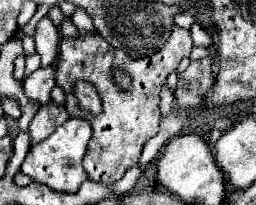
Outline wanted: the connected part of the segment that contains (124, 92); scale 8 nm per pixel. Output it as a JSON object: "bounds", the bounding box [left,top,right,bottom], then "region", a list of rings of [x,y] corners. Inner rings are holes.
{"bounds":[55,27,193,183],"region":[[[173,27],[173,33],[169,41],[165,43],[163,49],[153,53],[151,57],[145,59],[127,59],[123,51],[117,51],[115,47],[109,47],[101,35],[79,35],[77,39],[61,39],[59,43],[59,57],[55,61],[57,65],[57,85],[63,87],[65,97],[67,97],[67,111],[71,117],[83,117],[91,123],[93,135],[87,145],[87,153],[83,157],[83,167],[89,175],[91,181],[97,183],[115,183],[119,181],[125,171],[133,165],[137,165],[141,149],[147,139],[151,139],[159,131],[159,91],[169,77],[179,65],[179,61],[191,53],[193,41],[189,31],[181,27]],[[119,67],[125,71],[133,81],[129,89],[117,87],[113,79],[113,69]],[[77,81],[89,81],[95,85],[101,101],[103,101],[103,111],[101,115],[91,115],[83,111],[77,105],[77,97],[73,93],[73,87]]]}

